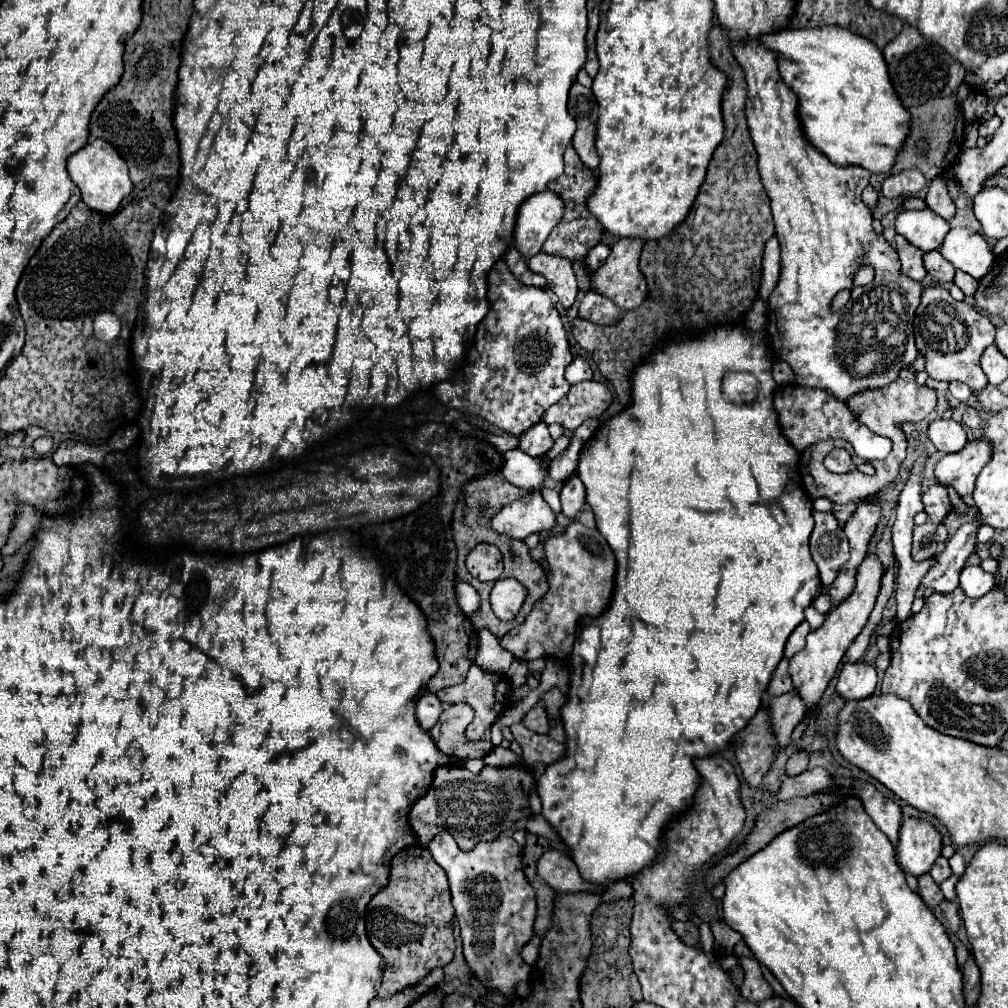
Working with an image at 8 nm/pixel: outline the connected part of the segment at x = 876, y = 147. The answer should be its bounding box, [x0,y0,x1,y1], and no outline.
[761,28,911,174]

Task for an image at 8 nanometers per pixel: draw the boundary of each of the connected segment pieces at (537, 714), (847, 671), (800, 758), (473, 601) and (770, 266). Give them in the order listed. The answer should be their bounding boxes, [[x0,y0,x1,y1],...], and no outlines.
[[523,702,549,734],[837,662,877,700],[785,750,809,776],[457,582,481,616],[759,236,781,302]]

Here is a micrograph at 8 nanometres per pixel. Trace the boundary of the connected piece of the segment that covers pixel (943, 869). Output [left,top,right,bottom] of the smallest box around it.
[929,856,953,884]

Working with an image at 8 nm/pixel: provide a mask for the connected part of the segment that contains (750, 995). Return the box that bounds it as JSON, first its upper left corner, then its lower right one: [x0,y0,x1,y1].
[739,956,771,1000]

